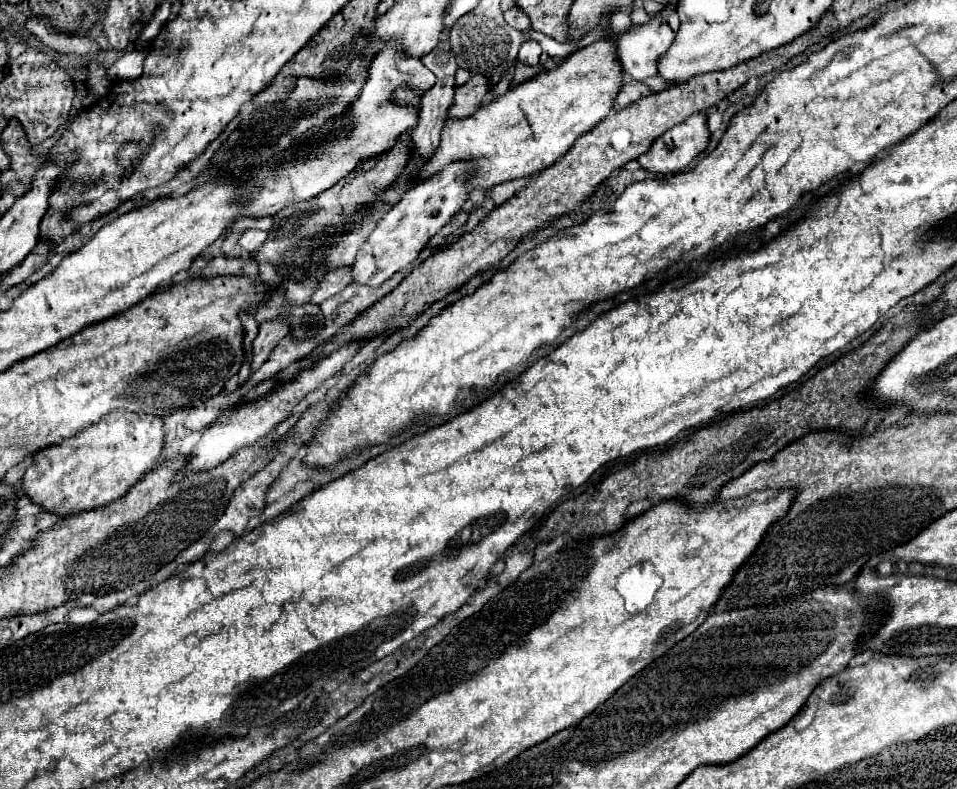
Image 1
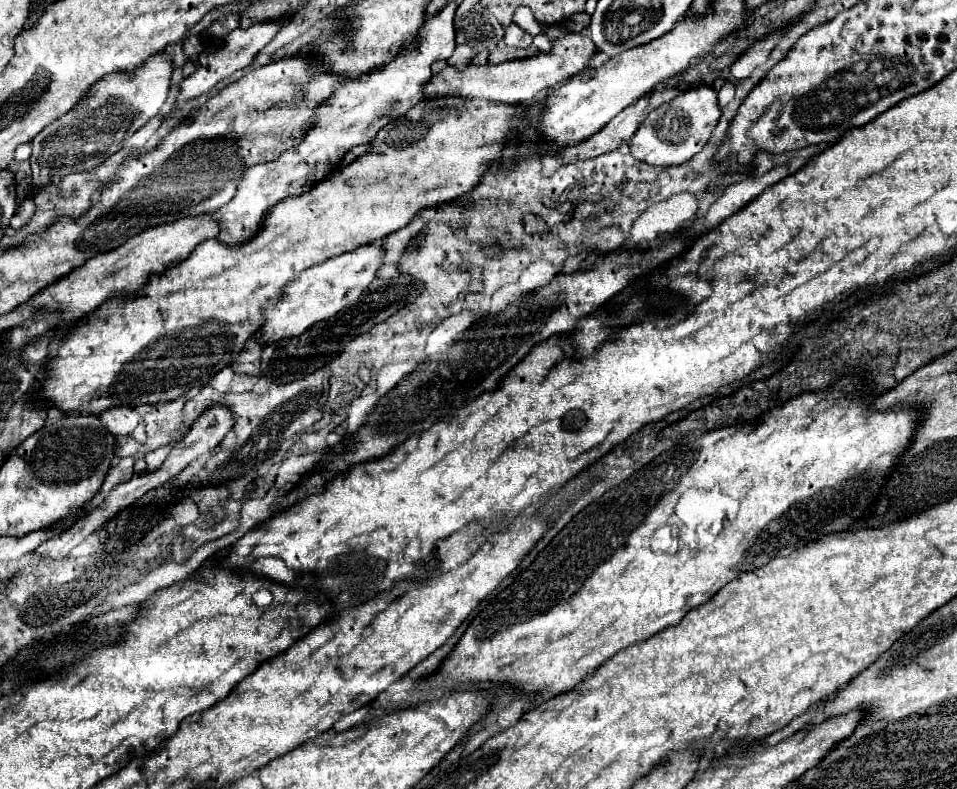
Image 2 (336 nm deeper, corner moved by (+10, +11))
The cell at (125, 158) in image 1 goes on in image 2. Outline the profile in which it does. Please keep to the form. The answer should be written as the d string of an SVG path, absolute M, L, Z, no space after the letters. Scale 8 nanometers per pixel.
M253 24L253 26L247 28L247 30L237 28L237 30L233 30L233 32L225 38L223 48L219 48L217 52L201 52L201 54L199 54L199 66L197 66L197 70L191 72L189 76L183 76L183 80L179 82L179 94L177 94L173 106L175 106L175 108L177 108L177 106L183 106L185 102L189 102L189 100L193 100L193 98L199 98L201 94L207 94L213 86L217 86L221 80L229 78L233 72L249 66L249 64L255 60L255 56L259 54L259 50L273 40L273 36L279 32L281 26L283 26L283 24Z

